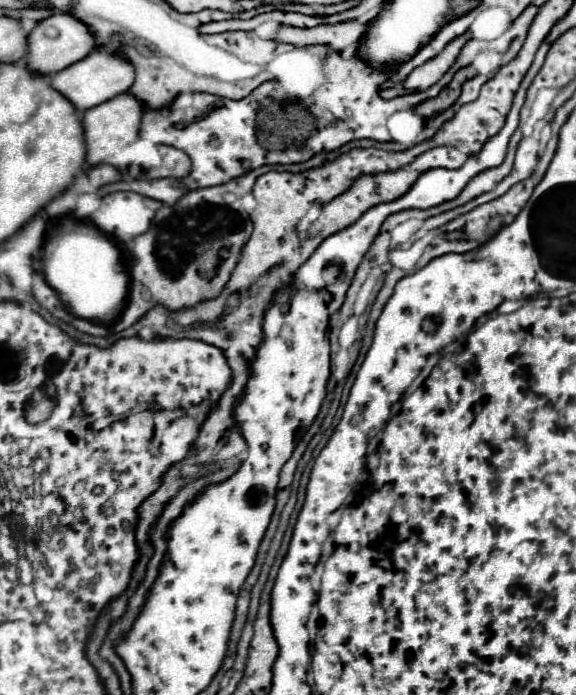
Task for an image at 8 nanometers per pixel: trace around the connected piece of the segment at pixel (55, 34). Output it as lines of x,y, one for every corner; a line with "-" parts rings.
56,12
50,18
38,22
36,28
30,32
28,40
30,40
28,68
40,74
56,74
66,66
86,58
86,54
90,54
96,48
96,38
90,32
90,28
68,12

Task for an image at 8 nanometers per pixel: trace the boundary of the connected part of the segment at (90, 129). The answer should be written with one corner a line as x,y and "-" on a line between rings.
128,92
114,96
110,102
102,102
102,106
94,106
94,108
86,110
84,112
84,118
82,118
86,146
88,146
86,160
90,164
104,162
114,152
118,152
120,148
124,148
130,142
134,142
138,138
138,132
140,132
142,114
144,114
142,102
138,98
134,98
132,94
128,94

